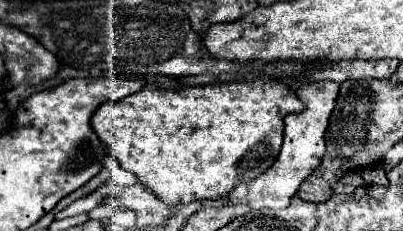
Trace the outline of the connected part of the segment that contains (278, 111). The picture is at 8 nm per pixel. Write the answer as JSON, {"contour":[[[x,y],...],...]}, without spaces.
{"contour":[[[278,79],[218,82],[180,91],[146,87],[122,101],[110,101],[96,109],[92,125],[122,169],[132,171],[166,205],[184,205],[200,199],[224,199],[238,183],[252,181],[264,173],[278,157],[284,117],[302,109],[304,105],[294,89]]]}

